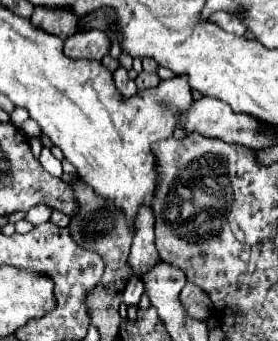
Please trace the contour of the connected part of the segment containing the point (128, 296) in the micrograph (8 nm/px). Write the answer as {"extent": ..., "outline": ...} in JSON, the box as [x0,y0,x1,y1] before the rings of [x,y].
{"extent":[123,277,143,307],"outline":[[[133,277],[125,291],[123,291],[123,303],[129,307],[129,305],[139,305],[141,301],[141,295],[143,295],[143,281],[139,277]]]}

